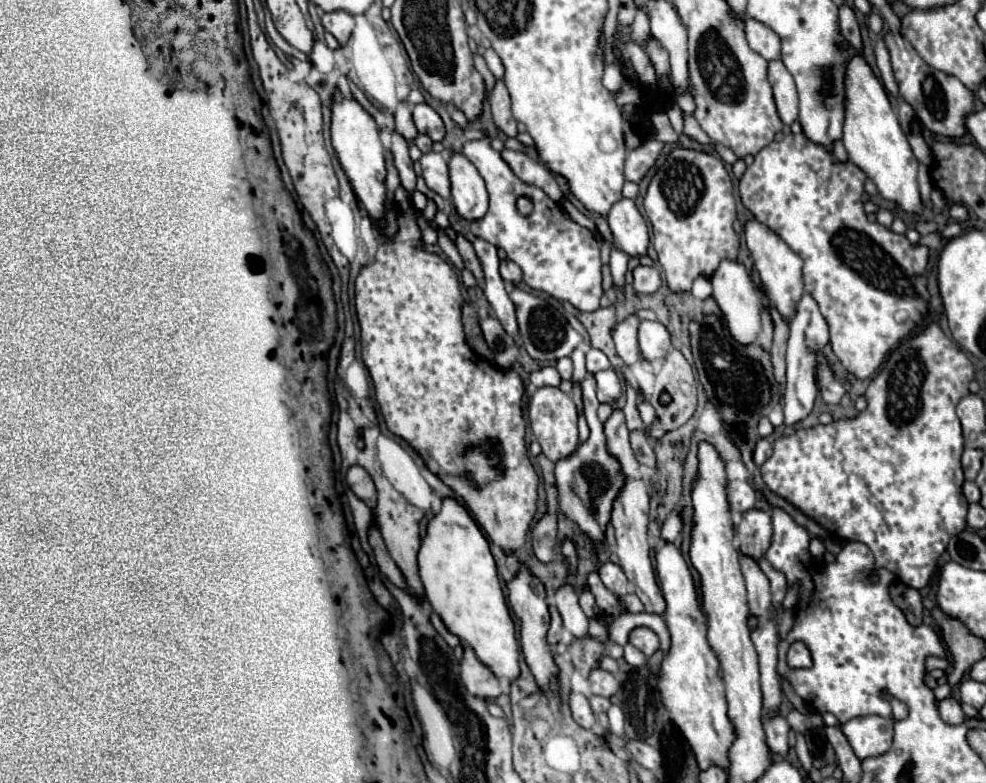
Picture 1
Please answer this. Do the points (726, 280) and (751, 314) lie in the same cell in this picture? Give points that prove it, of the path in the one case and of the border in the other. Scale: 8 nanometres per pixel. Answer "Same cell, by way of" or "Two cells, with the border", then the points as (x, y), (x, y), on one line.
Same cell, by way of (747, 312)

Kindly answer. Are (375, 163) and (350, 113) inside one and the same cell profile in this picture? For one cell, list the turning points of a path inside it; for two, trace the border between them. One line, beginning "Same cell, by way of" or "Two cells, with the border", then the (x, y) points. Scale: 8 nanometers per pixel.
Same cell, by way of (368, 137)

